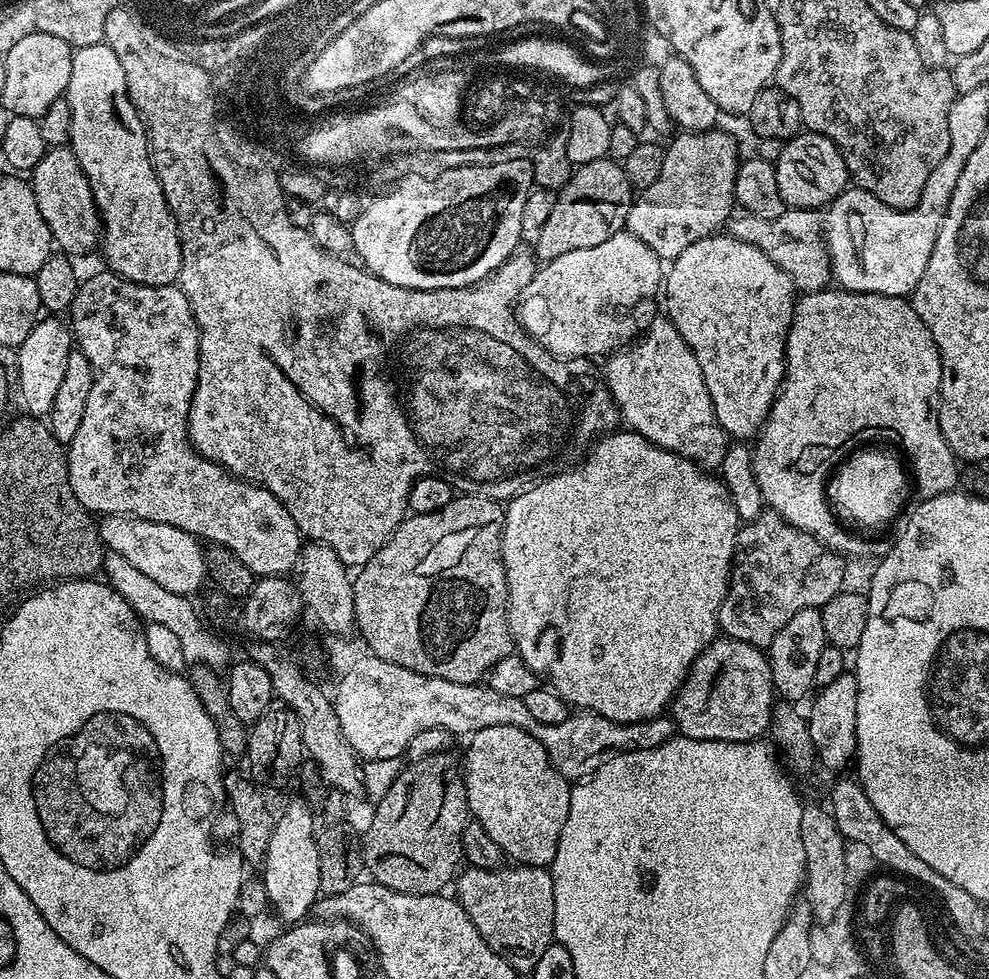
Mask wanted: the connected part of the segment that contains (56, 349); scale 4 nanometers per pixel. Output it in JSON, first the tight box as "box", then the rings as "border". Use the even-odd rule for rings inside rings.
{"box":[14,318,74,418],"border":[[[41,318],[36,325],[26,334],[26,342],[18,346],[16,356],[16,376],[14,372],[14,384],[20,387],[20,400],[24,403],[23,411],[33,418],[47,417],[49,410],[54,406],[54,398],[58,398],[58,390],[62,387],[62,377],[66,375],[66,358],[74,351],[74,337],[72,329],[60,318]]]}

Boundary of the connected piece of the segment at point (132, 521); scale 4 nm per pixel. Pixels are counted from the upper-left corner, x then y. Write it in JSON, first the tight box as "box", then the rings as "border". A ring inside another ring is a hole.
{"box":[98,516,208,597],"border":[[[104,516],[98,527],[100,541],[107,551],[122,554],[122,558],[129,560],[153,582],[159,582],[164,589],[191,597],[192,592],[206,584],[208,563],[204,560],[205,549],[201,541],[186,530],[178,530],[178,526],[166,526],[162,522],[150,522],[137,516]]]}

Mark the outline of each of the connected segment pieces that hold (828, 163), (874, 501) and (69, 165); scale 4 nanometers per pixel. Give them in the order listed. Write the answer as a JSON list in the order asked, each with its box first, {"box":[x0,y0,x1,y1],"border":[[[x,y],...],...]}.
[{"box":[774,131,849,209],"border":[[[801,131],[785,143],[782,154],[774,162],[778,190],[788,208],[823,209],[849,187],[848,167],[834,142],[817,132]]]},{"box":[826,446,910,528],"border":[[[860,446],[831,473],[826,495],[841,521],[849,525],[861,524],[864,528],[880,528],[899,514],[908,496],[908,488],[910,492],[910,476],[905,461],[897,456],[883,452],[880,446]]]},{"box":[30,146,101,253],"border":[[[52,146],[45,150],[38,166],[31,170],[30,183],[34,202],[38,202],[38,211],[46,218],[46,226],[50,226],[55,247],[61,253],[88,252],[101,243],[100,211],[94,202],[90,182],[71,147]]]}]

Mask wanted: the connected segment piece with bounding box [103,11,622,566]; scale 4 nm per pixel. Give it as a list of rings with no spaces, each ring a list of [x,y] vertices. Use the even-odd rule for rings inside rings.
[[[113,11],[112,16],[106,17],[103,43],[114,50],[118,63],[122,65],[122,74],[126,74],[128,97],[144,121],[144,131],[148,133],[148,154],[152,157],[168,208],[176,219],[176,229],[180,231],[182,262],[178,286],[186,294],[196,315],[196,324],[200,327],[198,382],[188,415],[188,439],[200,455],[220,464],[233,476],[270,490],[270,494],[286,506],[290,518],[294,518],[301,537],[330,546],[343,564],[363,566],[374,558],[374,554],[378,554],[378,550],[382,550],[396,527],[406,518],[410,486],[419,476],[440,476],[461,493],[507,502],[525,486],[543,480],[546,473],[555,474],[575,465],[597,437],[613,431],[621,423],[620,408],[591,359],[552,356],[520,327],[514,311],[514,298],[519,297],[520,291],[531,281],[528,277],[531,251],[513,252],[502,266],[468,288],[438,290],[390,286],[390,282],[382,282],[359,263],[347,264],[349,261],[345,257],[330,255],[314,242],[307,228],[299,228],[290,222],[281,177],[274,175],[273,171],[264,172],[264,168],[260,168],[260,160],[252,160],[248,144],[240,144],[236,135],[220,128],[213,115],[204,73],[172,56],[166,46],[159,44],[160,36],[161,33],[146,20],[140,17],[132,19],[128,12]],[[356,515],[364,516],[360,520],[361,526],[372,528],[373,533],[352,532]]]

